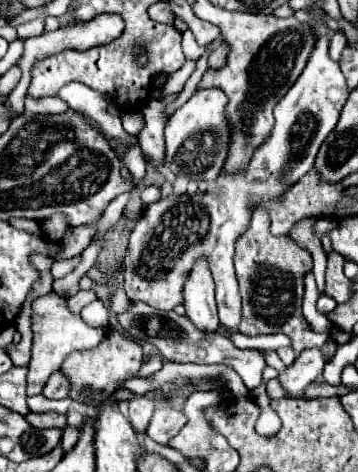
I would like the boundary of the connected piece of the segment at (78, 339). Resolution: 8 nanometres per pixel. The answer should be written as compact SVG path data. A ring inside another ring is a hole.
M46 294L32 304L32 332L34 332L34 344L32 344L32 360L28 364L28 390L26 390L28 396L42 392L50 374L60 370L60 364L72 350L88 350L92 346L98 346L106 334L106 330L92 328L82 320L82 316L72 314L66 308L66 300L56 294Z

